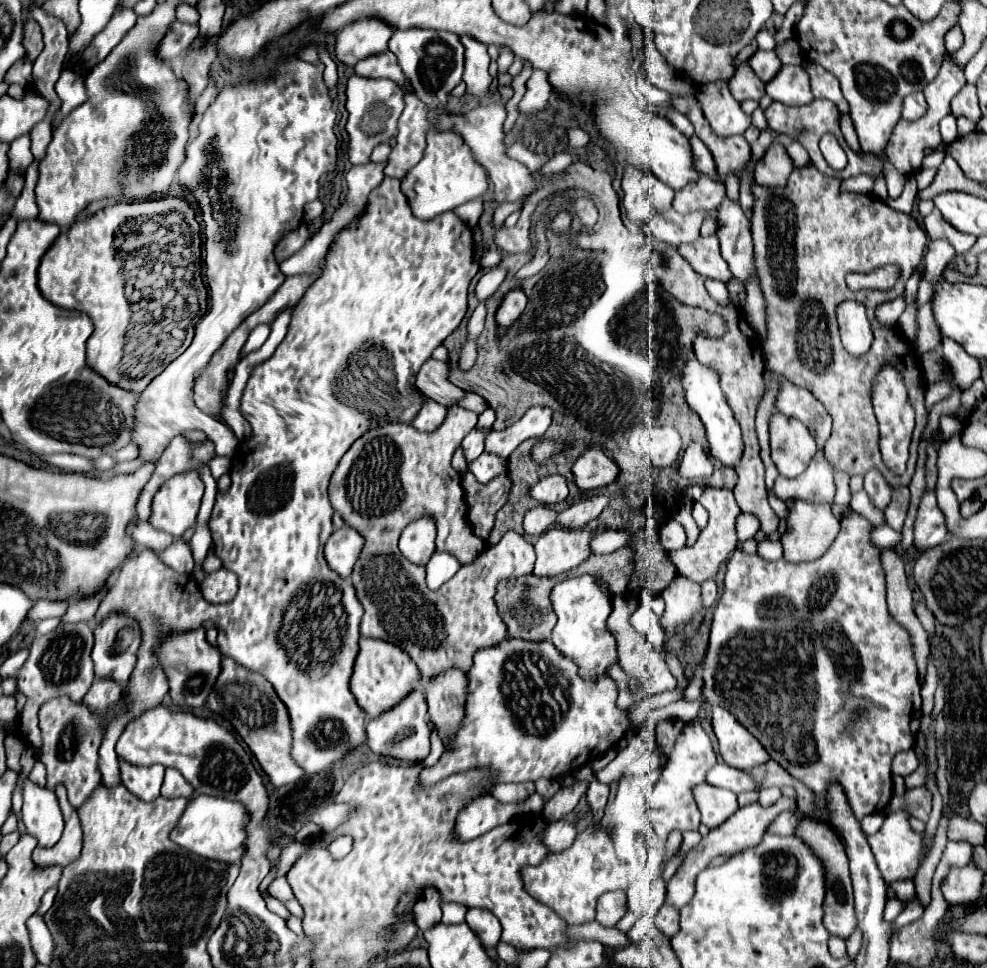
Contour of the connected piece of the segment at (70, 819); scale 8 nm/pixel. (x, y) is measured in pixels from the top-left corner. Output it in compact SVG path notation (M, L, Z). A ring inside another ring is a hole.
M58 785L54 793L58 797L58 803L60 803L60 809L64 815L64 833L54 847L50 847L50 849L36 847L34 849L32 859L38 867L50 867L50 865L62 865L64 867L64 865L72 863L74 859L78 859L80 851L82 851L82 829L80 829L78 813L68 803L64 785Z

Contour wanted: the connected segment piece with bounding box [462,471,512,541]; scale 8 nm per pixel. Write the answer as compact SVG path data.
M470 471L462 475L462 489L468 503L468 519L470 519L472 531L480 539L488 541L490 531L494 527L494 515L506 503L510 487L512 483L506 473L498 475L486 485L478 483Z

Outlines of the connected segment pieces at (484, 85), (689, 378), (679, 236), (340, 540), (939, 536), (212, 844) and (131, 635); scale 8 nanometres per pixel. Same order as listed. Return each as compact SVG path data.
M466 35L460 37L460 39L466 47L466 53L464 53L464 59L466 59L466 67L464 67L466 93L480 99L480 97L488 95L488 89L490 89L490 83L492 83L492 77L488 75L490 57L486 53L484 43L480 43L476 39L470 39Z
M694 353L688 355L686 367L684 367L684 389L686 389L686 401L688 405L700 415L704 427L706 427L706 441L710 449L710 457L718 459L722 465L734 469L736 463L740 463L742 453L744 453L744 443L742 443L742 431L740 425L736 423L732 409L726 403L726 397L718 385L718 373L712 371L710 367L704 367Z
M669 209L655 214L655 226L649 224L653 237L678 249L681 243L691 243L700 236L700 227L706 217L714 217L718 209L712 211L696 211L683 215Z
M344 525L342 529L336 529L324 545L324 559L332 571L336 571L342 579L348 579L362 545L362 535L356 529Z
M926 489L920 497L918 515L914 521L914 549L926 551L930 547L936 547L948 539L944 515L936 505L936 495L932 489Z
M196 795L188 801L184 815L180 817L180 823L172 829L170 839L184 847L186 851L192 851L194 855L200 855L204 859L224 861L224 863L236 863L242 855L242 845L246 839L246 833L242 829L242 823L246 825L248 815L244 807L236 801L224 799L224 797L210 797L210 795Z
M108 615L94 629L94 673L100 679L116 679L126 683L140 645L140 627L134 619L126 615Z

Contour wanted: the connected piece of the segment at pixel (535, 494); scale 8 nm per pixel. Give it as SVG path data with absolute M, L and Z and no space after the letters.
M546 475L529 490L529 495L544 505L560 503L568 497L566 479L562 475Z

